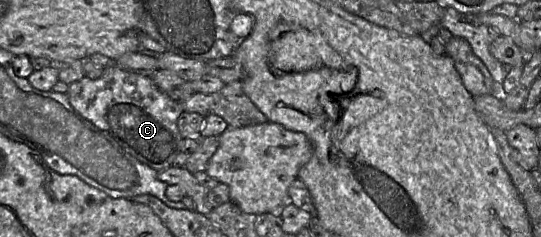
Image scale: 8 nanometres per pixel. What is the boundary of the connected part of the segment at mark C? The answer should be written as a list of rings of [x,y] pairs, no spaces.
[[[111,63],[102,76],[98,79],[83,77],[69,85],[68,98],[71,106],[85,119],[97,128],[107,132],[127,153],[148,165],[156,171],[164,170],[172,166],[172,163],[180,150],[180,135],[177,121],[184,112],[182,102],[170,98],[162,92],[153,82],[150,76],[144,76],[119,68]]]

